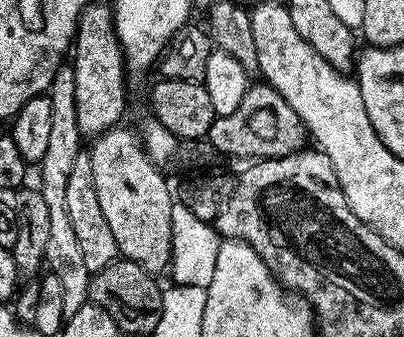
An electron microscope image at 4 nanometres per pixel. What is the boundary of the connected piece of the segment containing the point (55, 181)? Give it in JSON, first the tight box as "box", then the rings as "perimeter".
{"box":[37,66,92,316],"perimeter":[[[64,66],[57,70],[49,89],[51,101],[49,102],[51,114],[51,128],[49,133],[49,147],[45,149],[45,158],[37,165],[39,171],[38,187],[45,198],[45,206],[49,206],[49,246],[45,249],[47,255],[46,267],[61,281],[61,286],[65,286],[65,314],[72,316],[81,310],[83,304],[88,303],[87,291],[92,273],[85,270],[85,261],[81,255],[81,246],[77,246],[77,234],[73,232],[73,222],[69,220],[69,210],[65,206],[65,190],[69,186],[69,174],[73,170],[73,162],[77,162],[77,154],[81,150],[81,137],[77,126],[77,82],[75,81],[74,67]]]}

